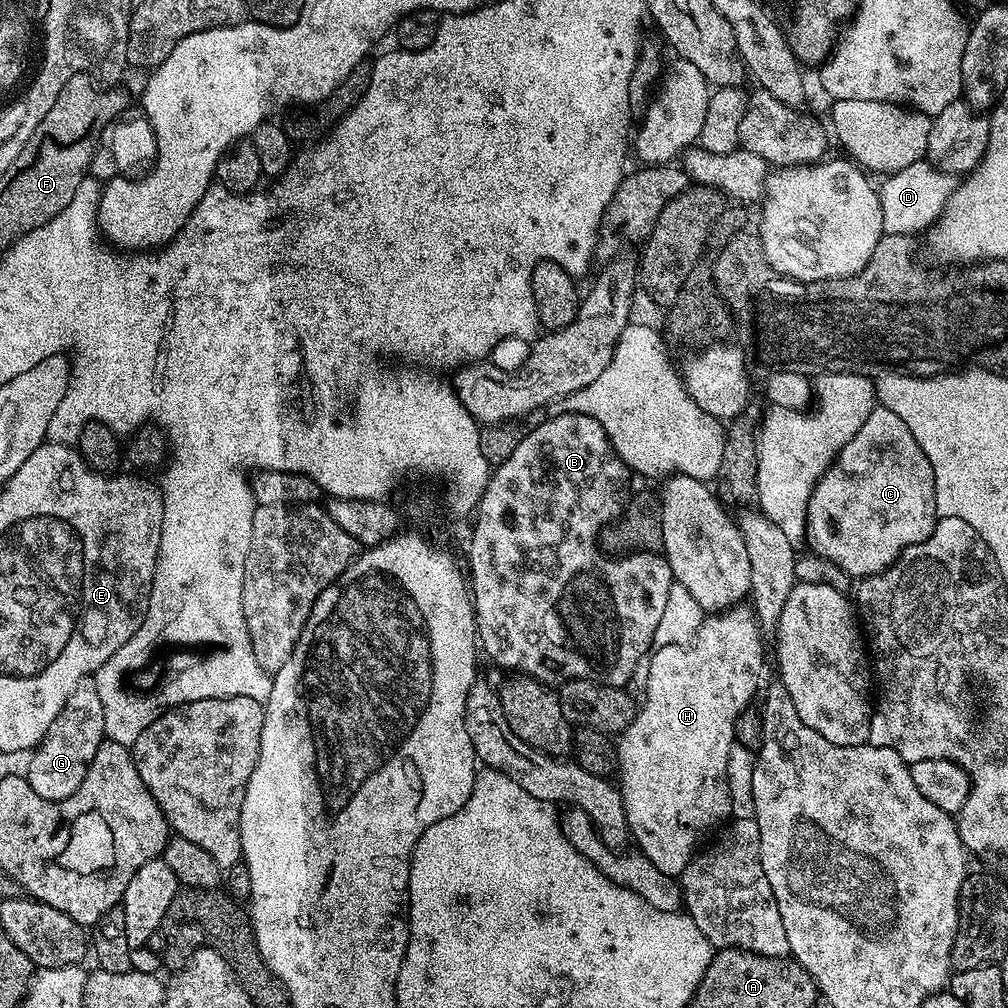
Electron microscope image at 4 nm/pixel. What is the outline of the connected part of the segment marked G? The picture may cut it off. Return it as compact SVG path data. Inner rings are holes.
M87 675L82 678L82 682L78 682L78 686L74 686L74 694L66 698L66 706L62 706L58 718L54 718L50 724L50 730L46 730L42 742L27 757L26 779L34 794L43 800L70 798L70 794L82 786L82 778L86 778L86 770L94 754L98 754L98 746L105 739L102 698L98 694L95 679Z

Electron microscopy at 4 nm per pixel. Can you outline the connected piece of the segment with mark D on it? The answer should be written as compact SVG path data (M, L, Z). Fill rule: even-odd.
M926 160L889 173L883 180L885 181L879 185L878 194L884 233L904 236L912 236L918 230L922 232L931 227L939 219L945 202L958 183L951 173L941 171Z

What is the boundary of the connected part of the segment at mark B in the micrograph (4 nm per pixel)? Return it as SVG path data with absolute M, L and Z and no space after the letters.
M563 413L560 416L551 416L543 420L537 428L530 428L526 434L526 438L522 438L522 442L518 442L518 447L515 448L514 454L510 454L510 458L506 458L506 462L495 465L491 469L488 485L486 490L482 494L480 499L480 505L477 506L474 513L474 521L476 525L472 528L472 537L468 540L468 568L466 564L466 572L470 577L470 591L472 593L472 603L476 609L476 634L478 637L479 647L497 664L500 668L509 668L509 673L512 674L523 674L525 676L533 676L535 680L540 680L542 683L549 686L559 686L566 683L568 680L595 680L598 684L609 684L615 688L623 688L631 681L632 676L635 674L635 667L638 666L642 661L649 655L650 649L653 647L652 639L654 638L654 632L658 627L658 622L661 621L662 610L666 607L666 600L670 596L670 588L674 583L672 579L672 571L668 565L667 560L664 559L663 555L654 552L642 552L636 559L624 560L623 563L605 563L604 560L600 560L600 556L596 555L596 552L592 552L592 536L596 536L596 527L602 521L606 513L606 506L604 506L604 496L609 500L610 505L616 506L621 503L620 491L628 484L628 477L630 477L630 471L627 465L624 464L622 458L612 448L611 442L607 438L606 430L602 428L595 421L594 418L588 417L586 414L580 413Z

